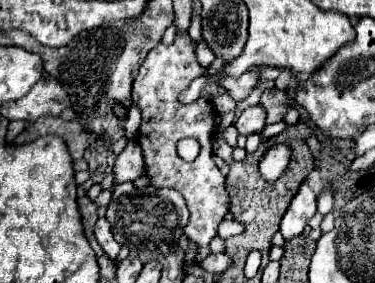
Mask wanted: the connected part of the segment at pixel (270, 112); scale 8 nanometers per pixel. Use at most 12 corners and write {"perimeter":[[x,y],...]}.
{"perimeter":[[269,88],[261,96],[267,124],[281,122],[291,100],[285,90]]}

